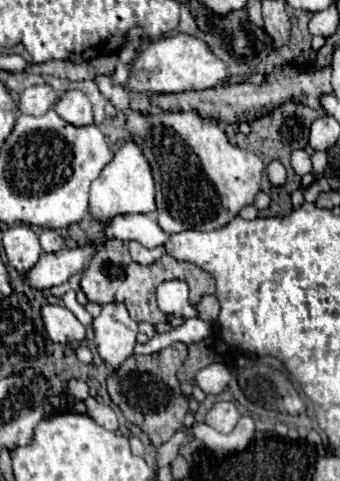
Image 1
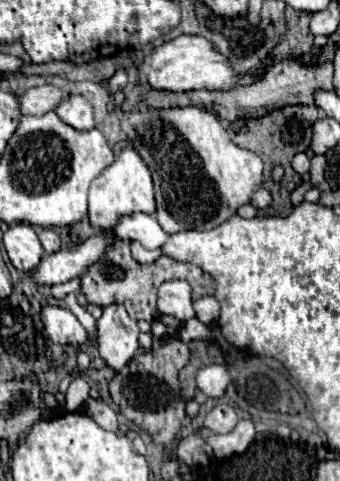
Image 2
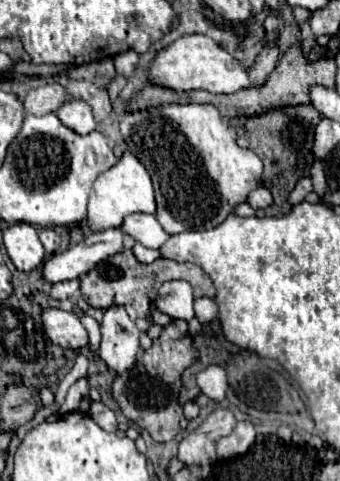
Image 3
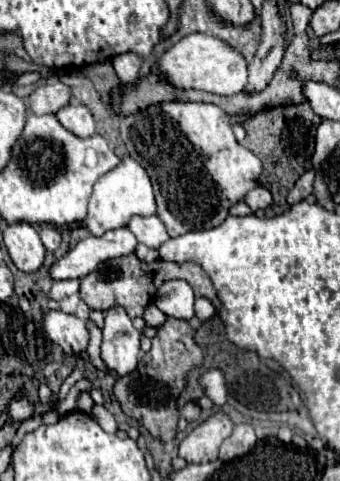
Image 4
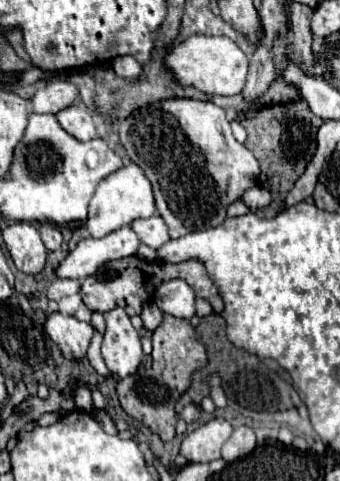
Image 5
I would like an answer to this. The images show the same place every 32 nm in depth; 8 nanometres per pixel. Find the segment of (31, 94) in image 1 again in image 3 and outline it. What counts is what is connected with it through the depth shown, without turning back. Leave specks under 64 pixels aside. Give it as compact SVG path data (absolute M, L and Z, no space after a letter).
M48 82L40 88L34 88L24 98L24 110L34 116L44 116L48 112L56 112L60 104L68 100L66 90L58 82Z

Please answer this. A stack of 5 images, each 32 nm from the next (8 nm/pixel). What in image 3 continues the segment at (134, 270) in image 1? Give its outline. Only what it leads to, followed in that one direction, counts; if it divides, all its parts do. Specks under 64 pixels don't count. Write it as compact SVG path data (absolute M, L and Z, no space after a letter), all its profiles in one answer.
M126 250L122 254L116 254L116 256L110 256L108 260L100 262L94 270L90 270L80 280L80 292L82 292L82 298L92 308L108 310L110 306L120 304L120 306L126 308L128 316L132 320L136 320L136 318L146 318L148 316L150 308L154 306L156 292L158 292L160 284L166 282L166 280L176 280L176 278L184 278L186 282L190 282L190 286L194 288L194 298L200 298L200 296L214 298L216 296L216 290L214 290L214 284L212 284L210 276L200 266L190 264L190 262L180 264L180 262L166 260L166 258L158 258L152 264L142 264L142 262L136 260L136 256L130 250Z

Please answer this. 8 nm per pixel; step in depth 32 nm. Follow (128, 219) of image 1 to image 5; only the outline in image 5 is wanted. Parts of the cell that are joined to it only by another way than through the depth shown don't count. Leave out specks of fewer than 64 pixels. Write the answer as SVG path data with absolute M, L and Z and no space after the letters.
M152 216L152 218L144 218L144 220L142 218L134 220L132 228L140 236L140 240L146 246L150 246L150 248L160 248L162 244L166 244L170 240L168 226L164 224L164 220L160 216Z

